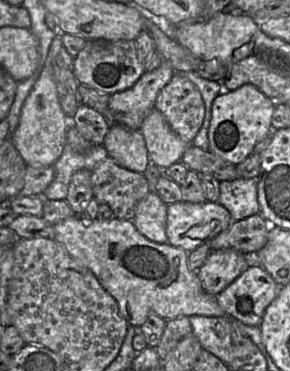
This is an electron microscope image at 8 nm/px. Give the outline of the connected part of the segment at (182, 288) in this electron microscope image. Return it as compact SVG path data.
M79 215L62 220L53 225L54 239L77 261L91 270L103 287L116 300L120 314L130 326L140 327L151 314L172 320L182 316L201 315L223 317L224 310L216 296L204 291L195 271L189 268L188 252L167 243L157 243L147 239L135 227L132 220L113 217L108 220L84 221Z

